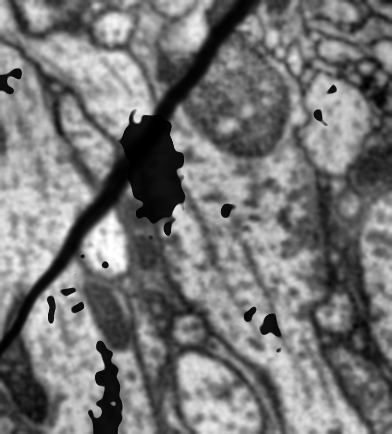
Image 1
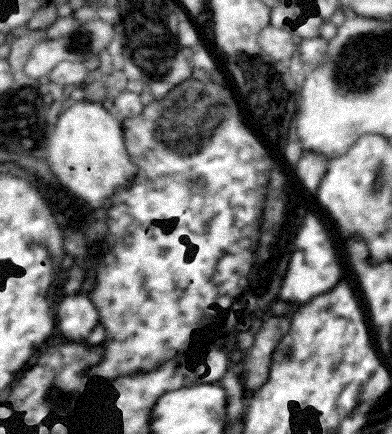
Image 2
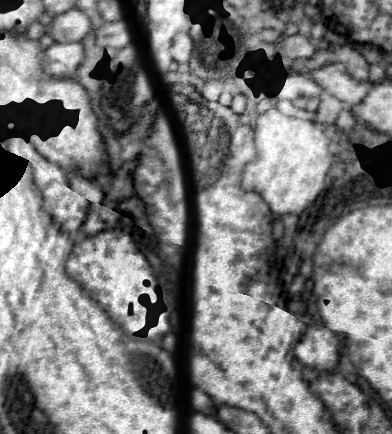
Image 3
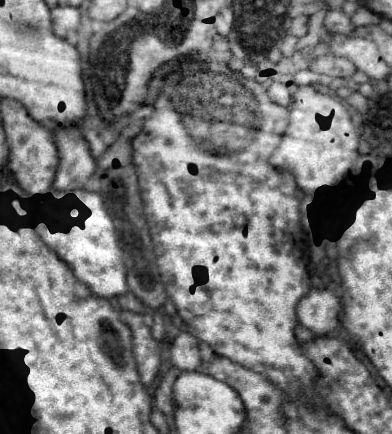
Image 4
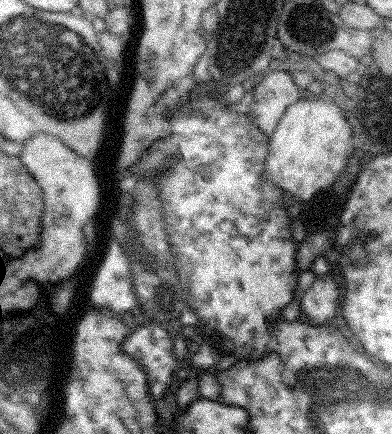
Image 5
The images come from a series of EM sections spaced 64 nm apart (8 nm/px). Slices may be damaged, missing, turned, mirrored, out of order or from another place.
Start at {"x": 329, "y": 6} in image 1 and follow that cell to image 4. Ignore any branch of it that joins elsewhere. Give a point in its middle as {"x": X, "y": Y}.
{"x": 339, "y": 22}

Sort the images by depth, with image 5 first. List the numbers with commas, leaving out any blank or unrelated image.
5, 2, 4, 3, 1

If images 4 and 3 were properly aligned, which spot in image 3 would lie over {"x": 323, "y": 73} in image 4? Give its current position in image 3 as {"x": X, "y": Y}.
{"x": 292, "y": 99}

